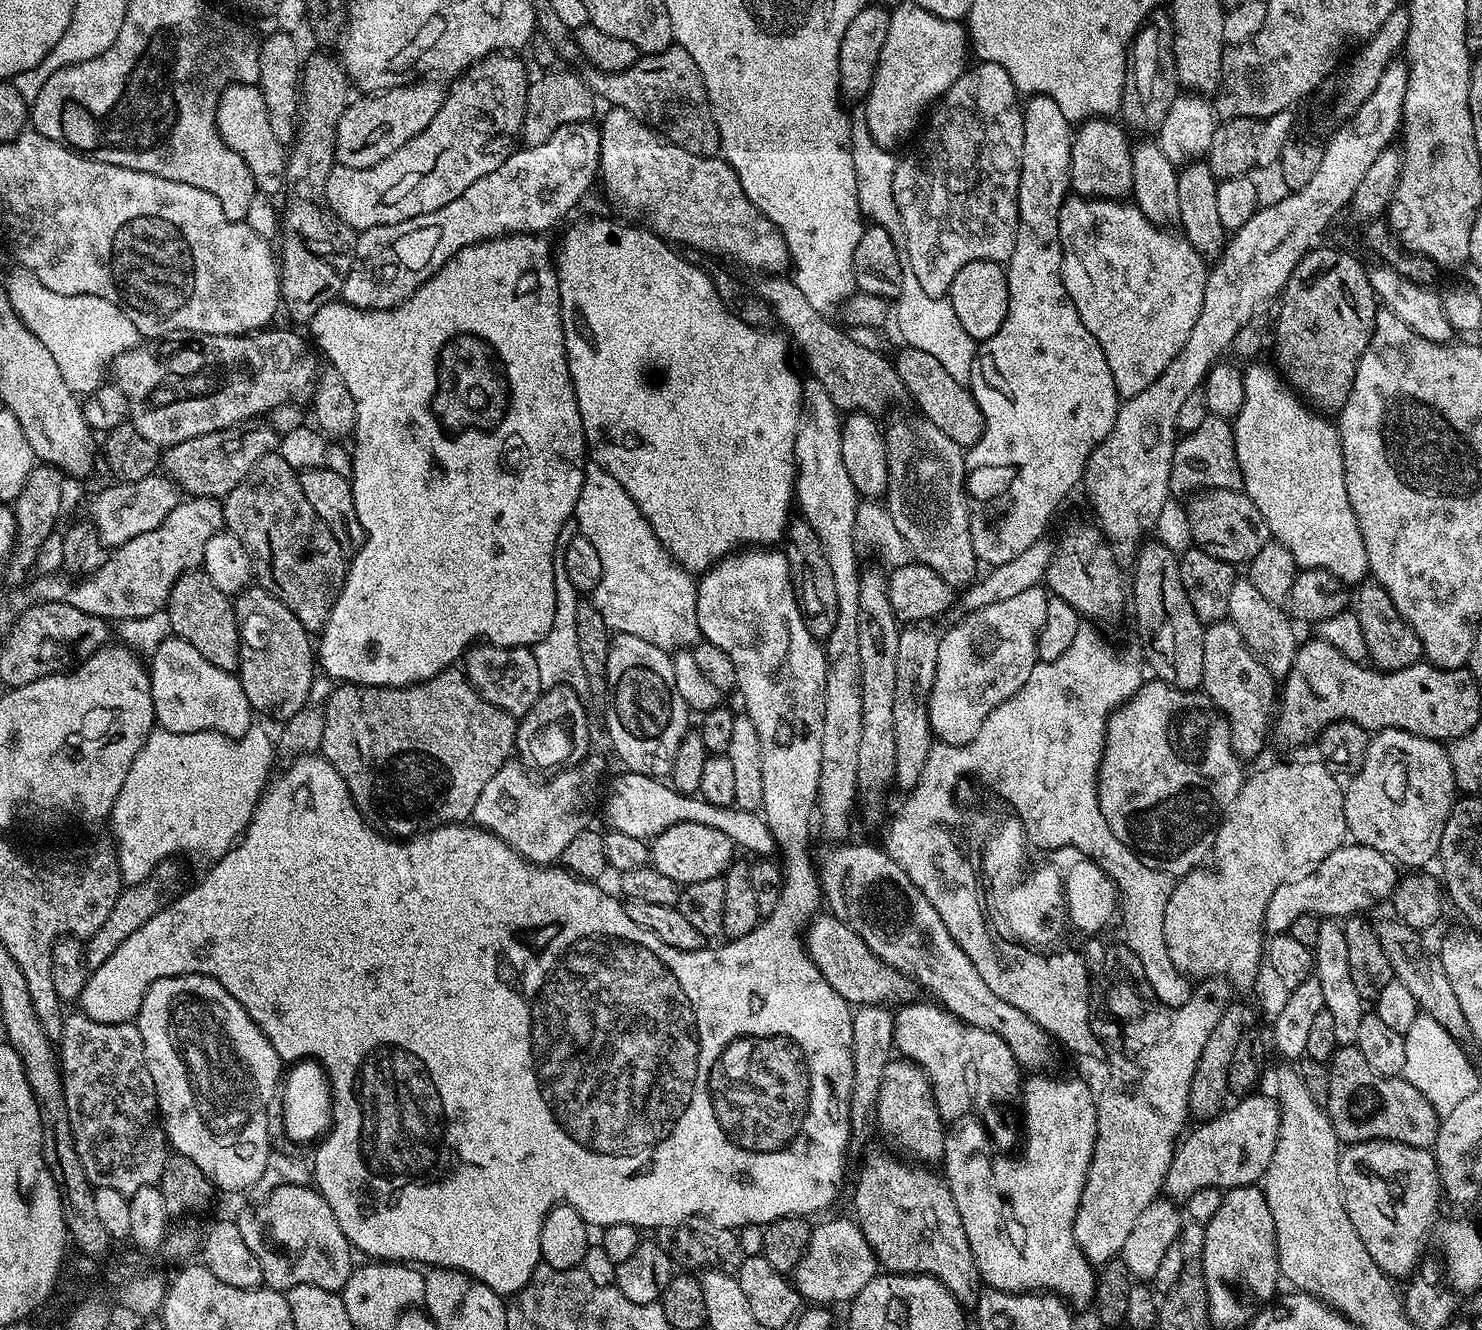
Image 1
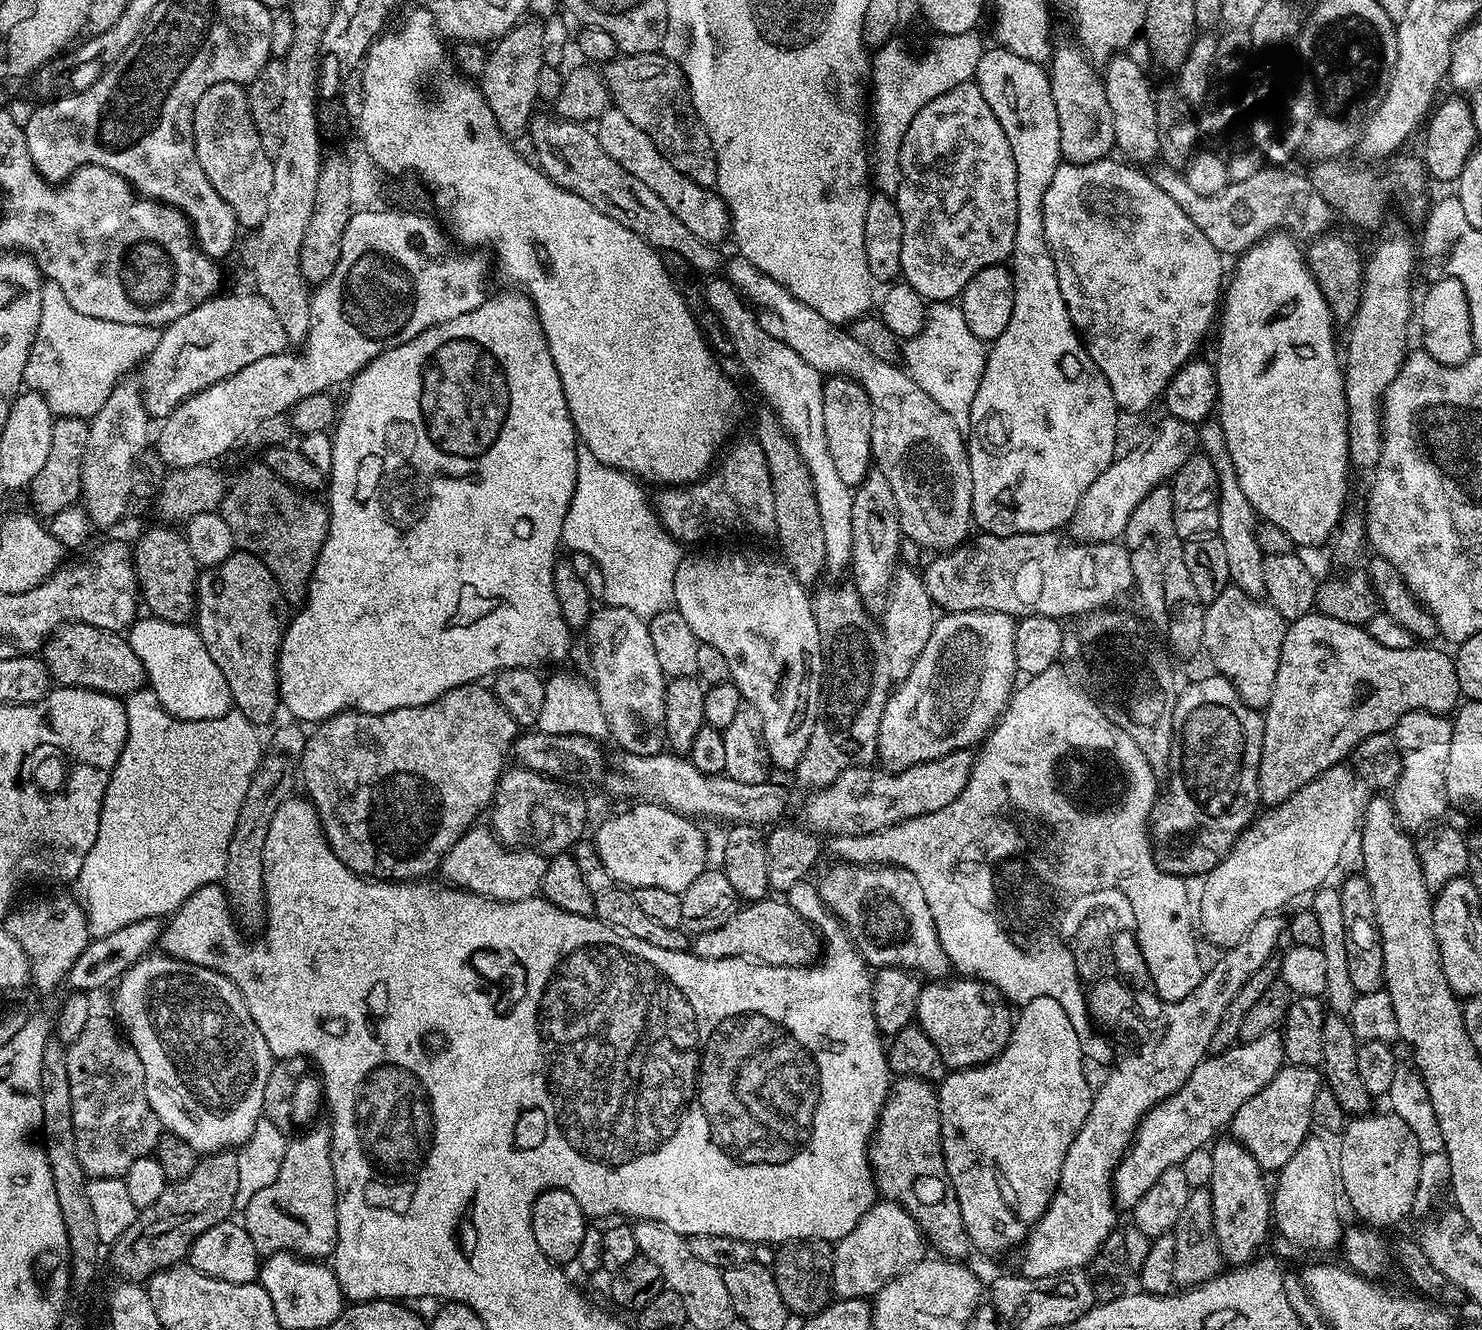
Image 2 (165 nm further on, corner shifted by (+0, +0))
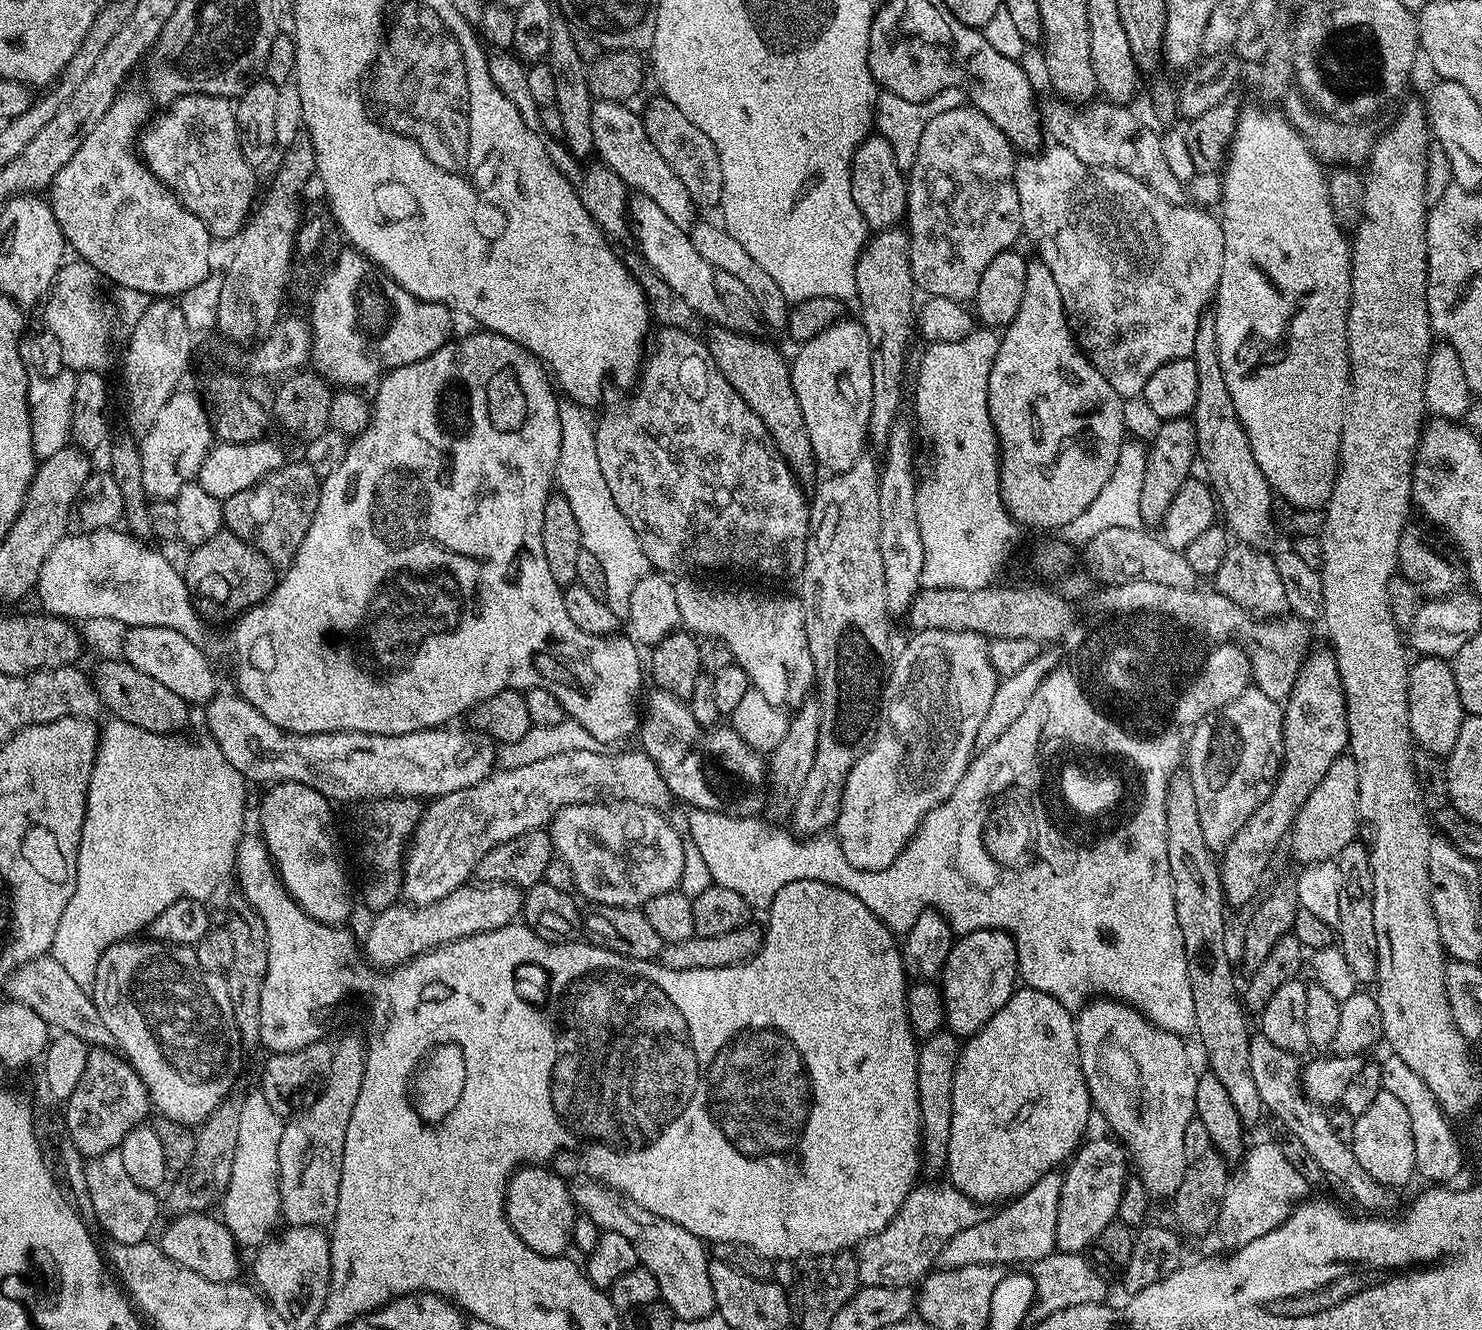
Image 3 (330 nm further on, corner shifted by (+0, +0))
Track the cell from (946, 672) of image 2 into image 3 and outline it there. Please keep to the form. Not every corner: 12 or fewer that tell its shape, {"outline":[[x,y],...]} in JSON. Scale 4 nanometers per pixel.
{"outline":[[916,632],[834,835],[882,870],[962,782],[998,683],[978,632]]}

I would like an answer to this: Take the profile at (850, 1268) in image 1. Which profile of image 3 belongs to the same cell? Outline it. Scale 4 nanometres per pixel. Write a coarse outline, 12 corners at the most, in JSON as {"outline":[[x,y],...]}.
{"outline":[[913,1188],[855,1249],[861,1285],[919,1285],[981,1205]]}

